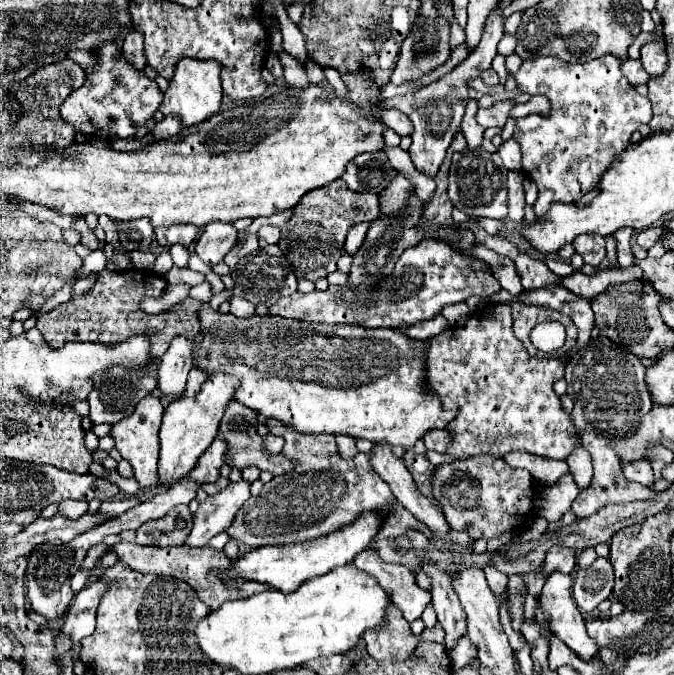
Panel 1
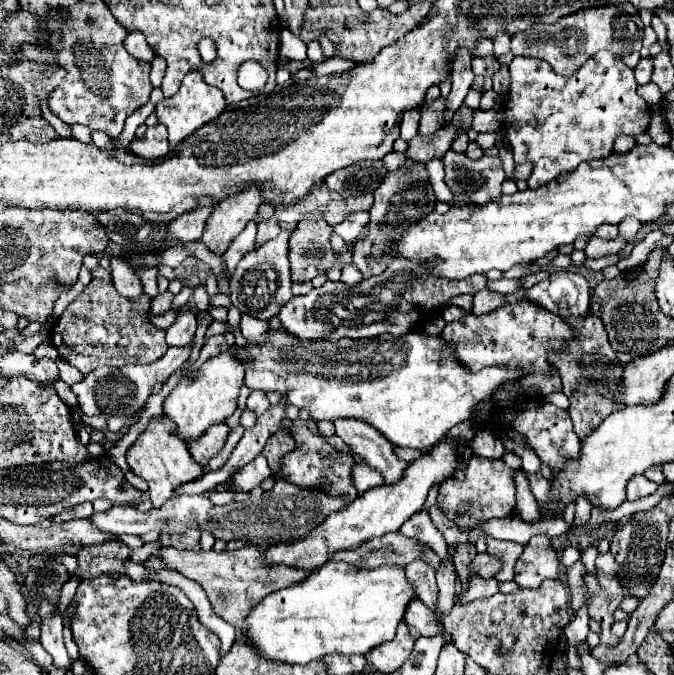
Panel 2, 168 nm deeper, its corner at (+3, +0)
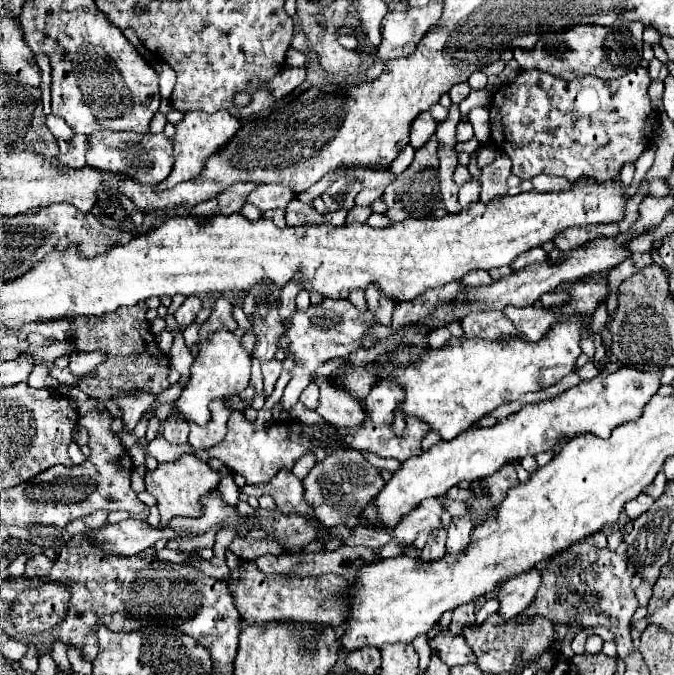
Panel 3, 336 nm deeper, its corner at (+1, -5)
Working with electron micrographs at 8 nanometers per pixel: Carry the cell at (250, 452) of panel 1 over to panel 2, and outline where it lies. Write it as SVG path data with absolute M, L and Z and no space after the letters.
M300 410L299 418L294 421L294 427L291 429L296 430L296 449L288 453L284 461L280 461L280 473L284 473L286 481L296 483L300 487L318 487L330 495L346 493L348 497L356 497L356 489L350 479L350 467L354 459L344 453L338 453L326 439L312 435L306 426L306 421L309 419L309 414Z

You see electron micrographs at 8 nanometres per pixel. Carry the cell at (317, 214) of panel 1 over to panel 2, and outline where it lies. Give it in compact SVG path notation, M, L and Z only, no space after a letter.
M320 217L318 221L304 219L296 225L288 241L292 281L310 281L312 275L316 277L320 273L326 273L330 267L334 267L336 253L330 245L332 233L334 233L332 225L328 225L328 221Z

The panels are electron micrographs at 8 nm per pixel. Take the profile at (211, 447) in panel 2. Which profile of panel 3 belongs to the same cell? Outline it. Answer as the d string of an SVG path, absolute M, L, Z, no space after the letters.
M212 402L210 404L210 426L194 426L194 422L188 422L190 426L190 444L194 450L206 450L222 442L226 436L226 422L230 416L230 410L222 402Z

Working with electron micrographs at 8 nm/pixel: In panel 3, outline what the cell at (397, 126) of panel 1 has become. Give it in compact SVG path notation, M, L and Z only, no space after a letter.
M430 112L420 114L420 118L414 120L412 130L410 130L410 146L412 148L422 148L426 140L430 140L430 136L436 132L436 120L432 118Z

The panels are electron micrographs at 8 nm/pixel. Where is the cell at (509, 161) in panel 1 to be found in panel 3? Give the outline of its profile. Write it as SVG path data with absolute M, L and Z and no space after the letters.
M546 174L536 176L532 182L534 182L534 188L540 192L565 191L572 184L576 184L576 182L568 180L568 178L556 178L556 176L546 176Z

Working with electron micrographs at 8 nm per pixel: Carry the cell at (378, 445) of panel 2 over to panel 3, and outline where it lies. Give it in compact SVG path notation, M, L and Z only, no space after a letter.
M322 376L318 380L320 398L316 412L332 426L338 428L358 428L364 422L364 410L352 394L346 394L340 386L334 386L334 376Z

